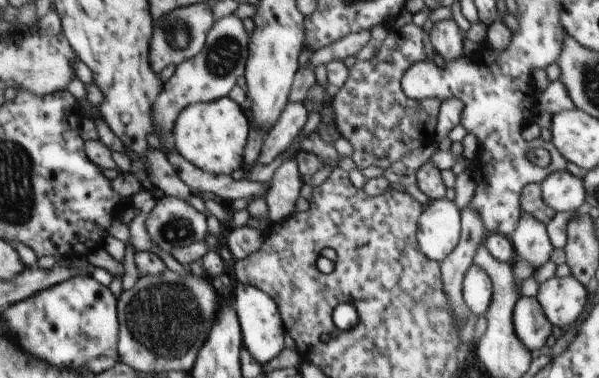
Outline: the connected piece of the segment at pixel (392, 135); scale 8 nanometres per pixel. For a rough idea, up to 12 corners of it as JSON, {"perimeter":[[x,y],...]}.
{"perimeter":[[397,27],[350,61],[334,125],[358,170],[439,141],[438,98],[411,100],[407,69],[433,62],[429,33]]}

